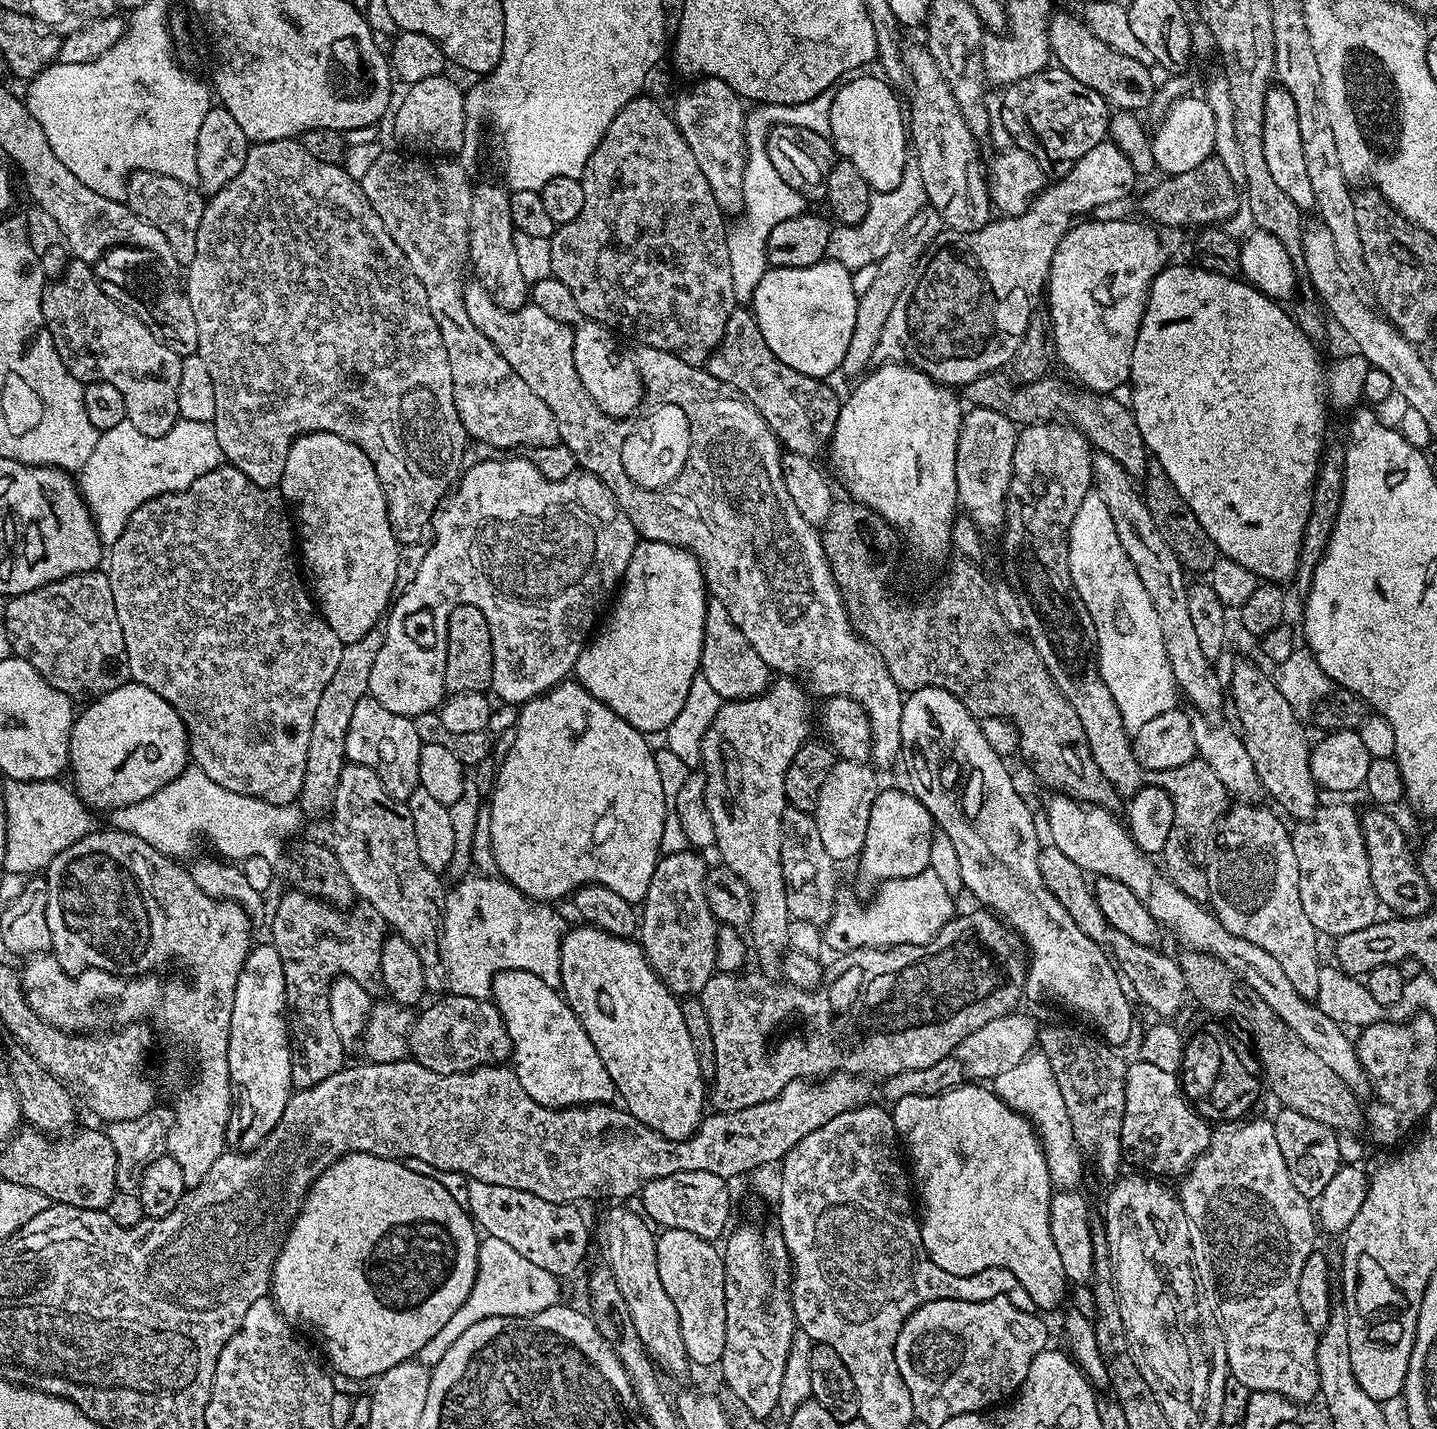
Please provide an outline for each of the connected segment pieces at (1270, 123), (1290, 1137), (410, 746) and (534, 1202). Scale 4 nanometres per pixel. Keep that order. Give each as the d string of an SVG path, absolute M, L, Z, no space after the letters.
M1276 87L1268 89L1266 113L1263 115L1263 153L1266 157L1266 166L1269 167L1270 174L1273 175L1274 182L1281 191L1285 191L1286 196L1302 212L1308 212L1308 209L1311 211L1315 207L1316 202L1310 176L1306 170L1306 158L1298 127L1297 103L1294 102L1292 93L1287 87Z
M1281 1107L1279 1111L1280 1113L1274 1116L1278 1150L1282 1150L1282 1158L1286 1158L1286 1170L1290 1170L1290 1182L1294 1182L1298 1194L1317 1198L1342 1165L1336 1133L1329 1125L1318 1122L1293 1108Z
M370 695L363 696L358 706L354 706L350 730L346 730L346 757L351 763L374 770L390 798L406 802L410 794L414 794L414 790L420 787L418 774L420 745L411 718L394 714L394 710L386 710L382 702L378 702Z
M471 1179L468 1183L466 1206L473 1221L487 1234L499 1238L507 1245L519 1249L524 1256L532 1257L536 1250L558 1246L562 1234L561 1218L567 1214L567 1204L546 1202L529 1191L515 1190L514 1187L495 1185Z

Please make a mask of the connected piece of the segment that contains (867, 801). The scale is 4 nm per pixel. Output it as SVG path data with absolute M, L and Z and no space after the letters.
M841 759L829 774L826 786L822 786L814 815L822 846L835 863L853 861L863 848L866 826L870 826L870 810L880 791L878 778L870 769L868 764L855 764L852 760Z

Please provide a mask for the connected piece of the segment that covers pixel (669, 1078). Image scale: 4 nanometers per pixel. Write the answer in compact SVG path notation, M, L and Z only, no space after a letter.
M582 926L584 928L572 928L569 930L568 933L564 936L564 941L560 944L560 984L559 987L562 989L562 995L564 999L567 1001L568 1007L571 1008L572 1013L575 1014L577 1019L580 1020L580 1025L583 1026L586 1034L590 1038L590 1042L594 1044L594 1050L598 1052L598 1058L602 1058L602 1066L606 1066L606 1070L610 1074L610 1078L614 1082L614 1086L616 1087L619 1099L622 1101L624 1099L624 1102L622 1102L623 1107L627 1109L627 1112L634 1116L638 1120L638 1122L644 1123L646 1126L654 1129L654 1131L657 1131L658 1134L666 1136L668 1139L674 1139L674 1140L685 1140L691 1134L696 1131L696 1129L699 1127L702 1121L702 1115L705 1113L704 1106L702 1104L702 1098L704 1102L704 1097L706 1094L706 1080L705 1077L701 1076L700 1074L700 1067L698 1066L698 1058L696 1057L696 1051L694 1050L694 1046L690 1042L690 1034L686 1034L686 1022L682 1022L682 1010L680 1009L680 1000L677 999L677 997L673 994L673 992L668 989L663 983L663 981L660 980L660 975L657 974L655 969L652 968L652 963L648 960L648 955L644 953L643 947L635 939L626 937L626 936L615 936L614 933L608 933L604 932L603 929L600 927L595 926Z

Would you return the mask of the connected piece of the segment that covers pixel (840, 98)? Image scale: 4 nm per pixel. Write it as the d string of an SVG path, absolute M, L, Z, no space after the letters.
M864 74L845 79L835 91L830 139L843 159L854 162L858 174L866 178L873 192L890 192L902 182L904 165L910 160L906 112L900 109L900 100L887 79L860 75Z

